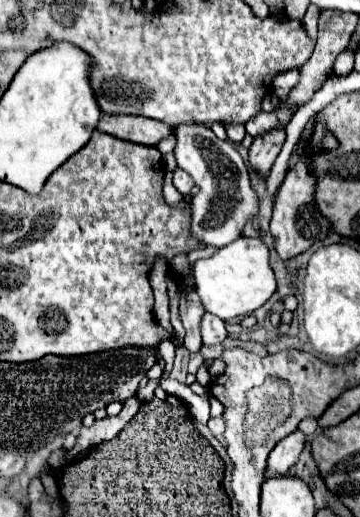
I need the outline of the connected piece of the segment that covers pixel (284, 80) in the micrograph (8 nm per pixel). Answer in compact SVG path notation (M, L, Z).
M297 69L279 73L277 79L273 79L273 91L275 91L275 95L279 99L283 99L285 95L289 95L289 91L297 85L297 79L299 79L299 71Z

